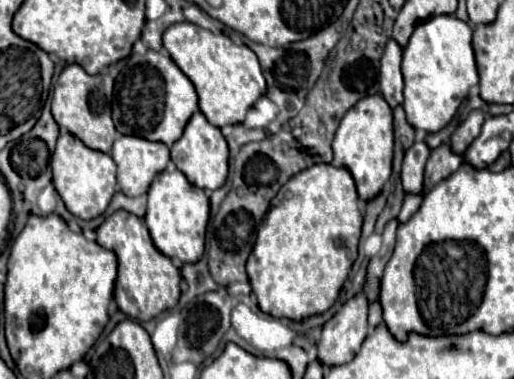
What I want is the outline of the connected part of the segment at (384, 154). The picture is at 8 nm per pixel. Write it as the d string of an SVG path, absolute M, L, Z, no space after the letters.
M381 94L361 98L341 120L333 140L333 164L347 168L355 180L359 200L369 202L381 194L391 176L393 112Z

